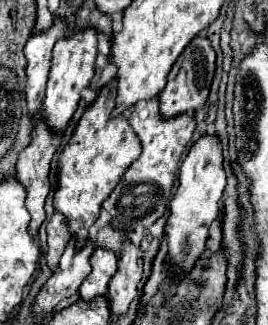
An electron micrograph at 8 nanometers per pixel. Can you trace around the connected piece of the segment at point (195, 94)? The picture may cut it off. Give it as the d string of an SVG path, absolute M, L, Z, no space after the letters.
M197 35L191 41L191 45L187 45L187 49L179 55L175 65L171 67L169 77L167 77L167 85L159 93L161 115L173 117L179 113L193 113L195 109L203 107L207 101L207 95L209 95L213 71L215 71L215 51L213 51L213 47L205 35Z

